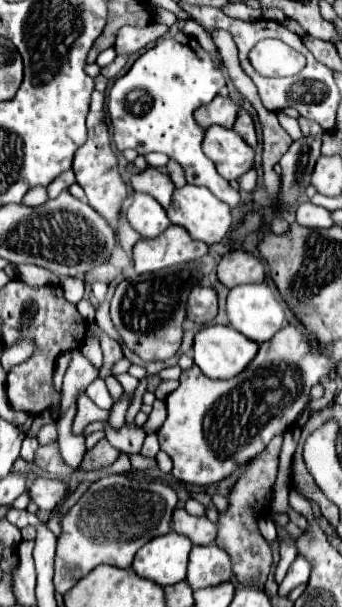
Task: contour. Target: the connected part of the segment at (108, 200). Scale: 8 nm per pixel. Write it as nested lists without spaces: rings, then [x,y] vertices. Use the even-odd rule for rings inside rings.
[[[93,91],[91,95],[91,109],[87,115],[87,129],[89,129],[89,137],[87,141],[77,149],[75,159],[73,159],[73,171],[77,177],[77,183],[83,187],[85,195],[87,195],[87,203],[99,213],[103,215],[107,221],[113,221],[119,217],[119,209],[121,203],[127,197],[127,187],[123,183],[123,179],[119,177],[117,171],[117,157],[111,151],[111,139],[109,139],[109,129],[105,125],[103,119],[103,93]]]

